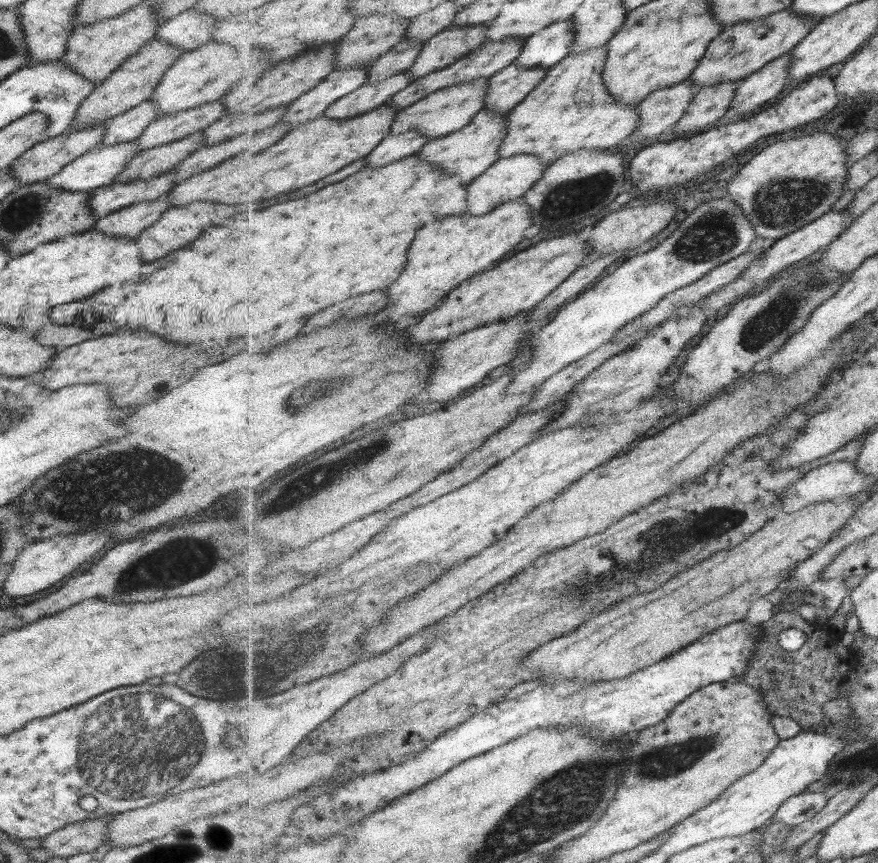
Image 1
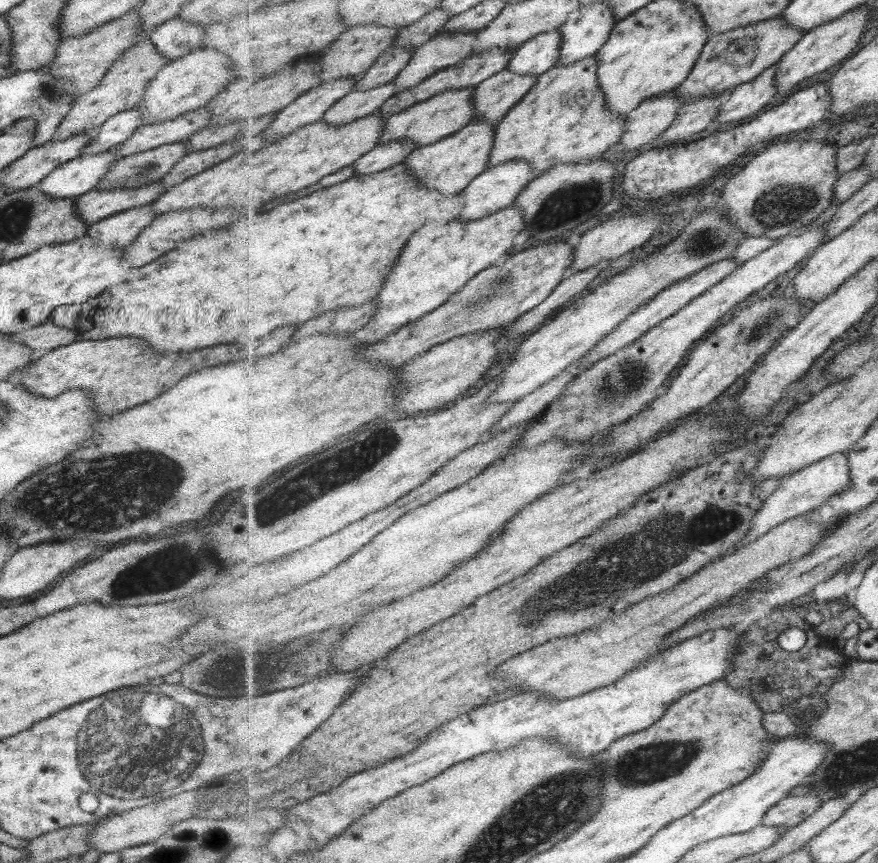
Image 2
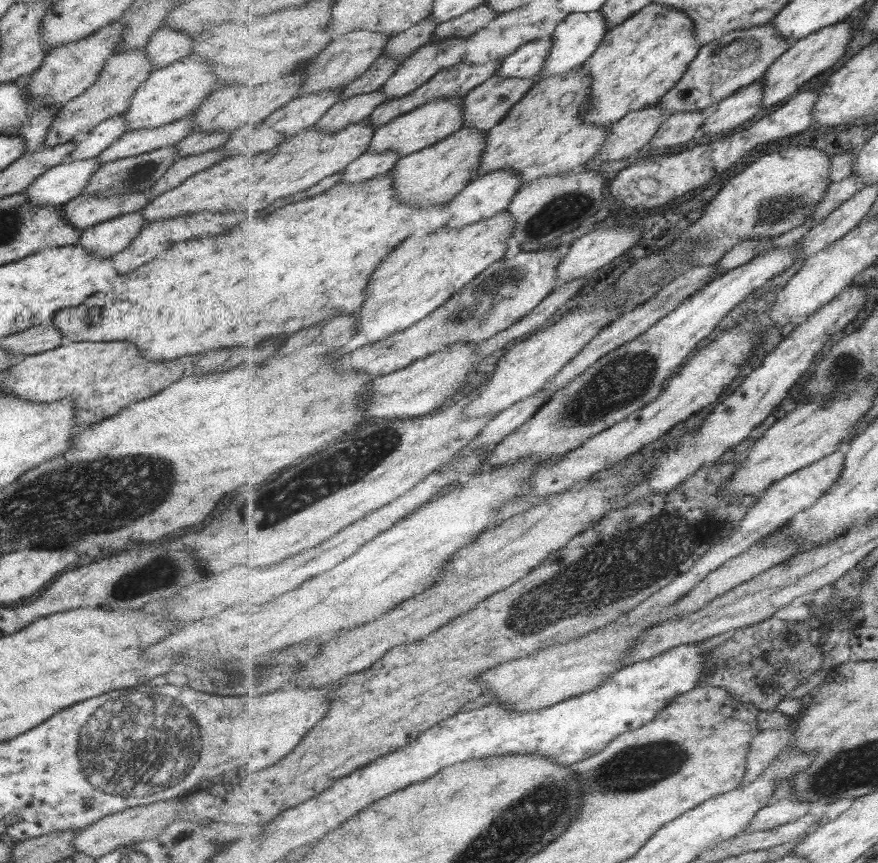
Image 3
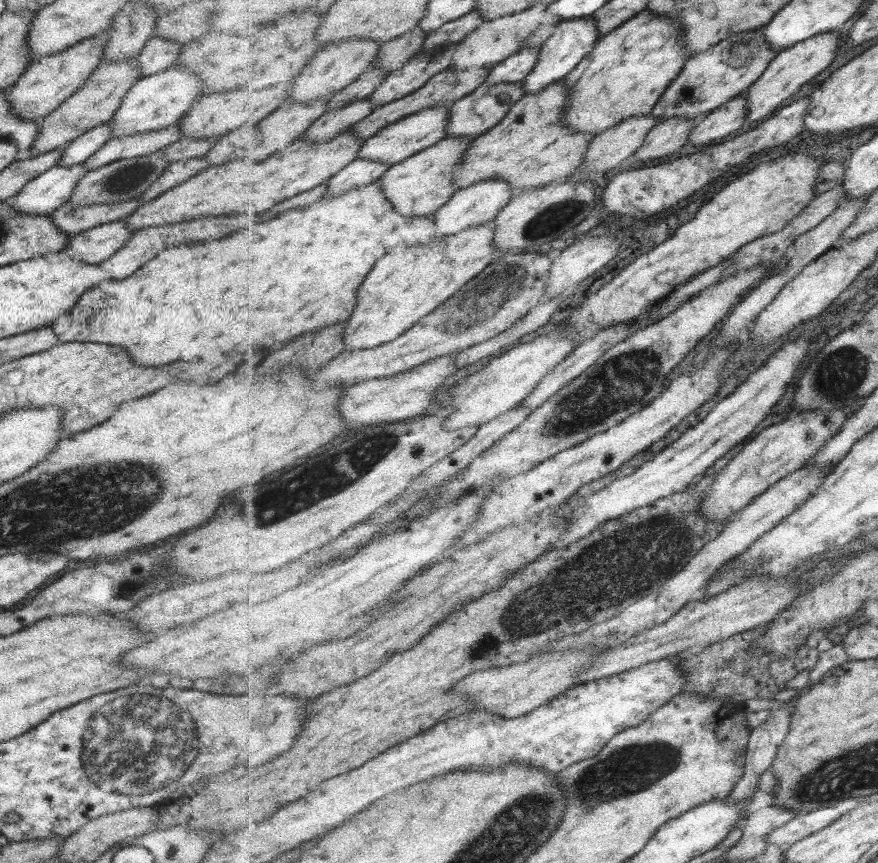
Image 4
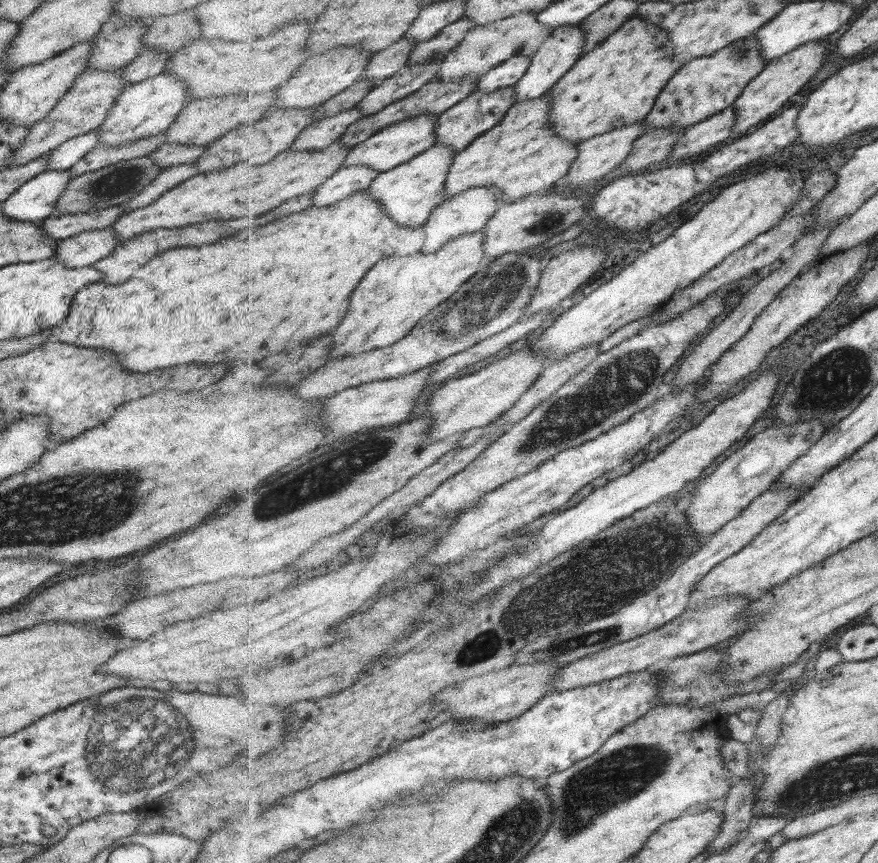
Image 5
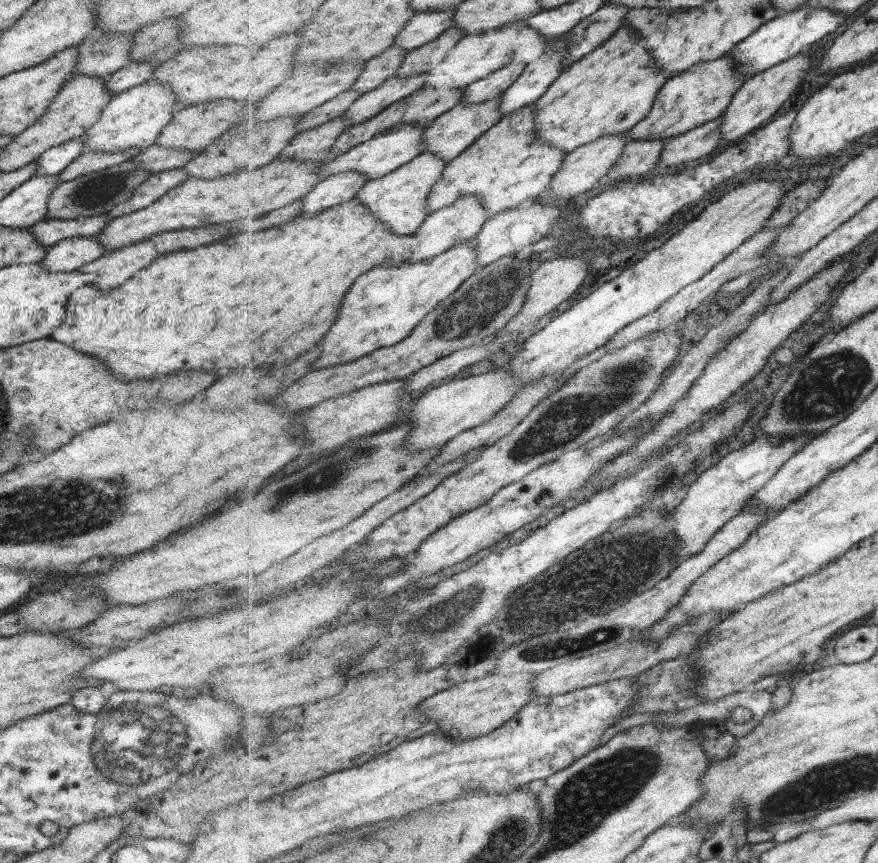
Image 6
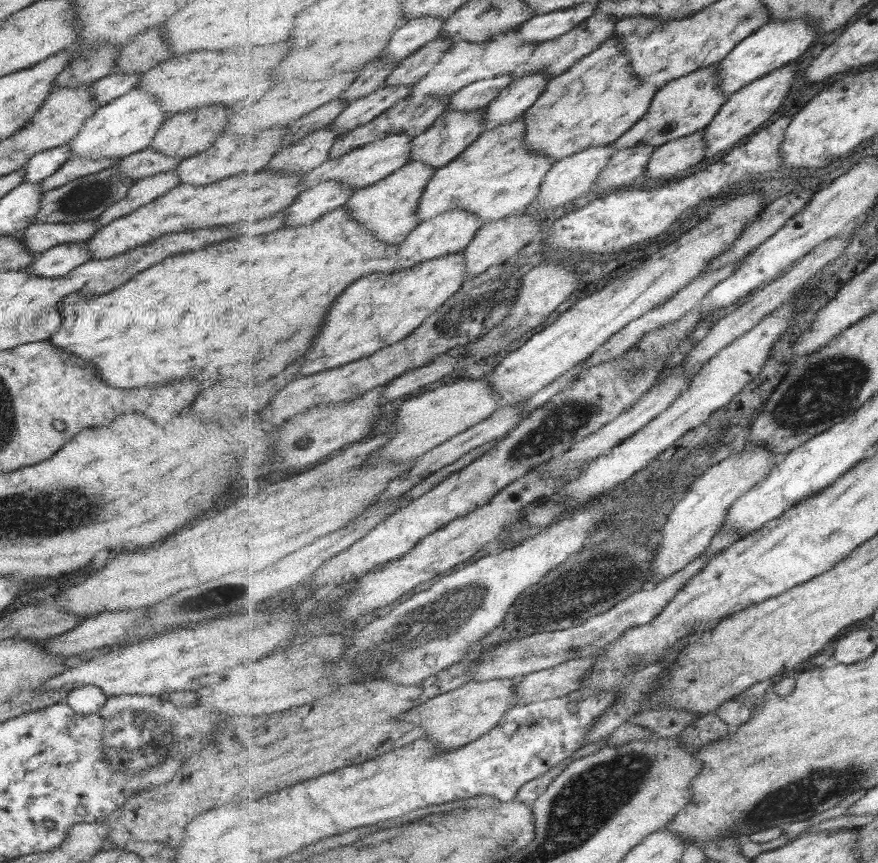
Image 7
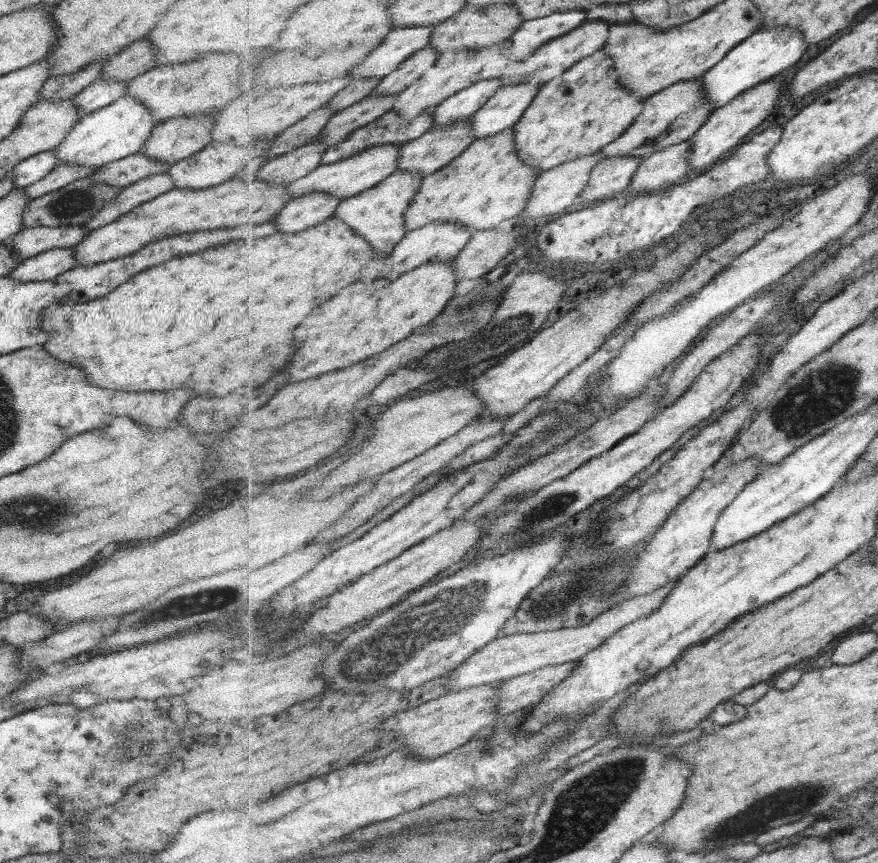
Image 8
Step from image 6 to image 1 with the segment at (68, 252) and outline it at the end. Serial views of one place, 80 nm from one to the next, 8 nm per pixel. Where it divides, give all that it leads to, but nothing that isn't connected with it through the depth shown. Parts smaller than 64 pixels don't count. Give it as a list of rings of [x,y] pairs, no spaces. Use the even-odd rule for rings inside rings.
[[[167,196],[158,197],[149,202],[119,208],[96,219],[93,229],[114,237],[135,239],[145,227],[153,224],[169,208]]]

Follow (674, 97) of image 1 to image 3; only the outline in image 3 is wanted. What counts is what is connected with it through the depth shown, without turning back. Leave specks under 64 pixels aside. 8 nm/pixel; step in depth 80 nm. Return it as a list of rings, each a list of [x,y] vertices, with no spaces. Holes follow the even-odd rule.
[[[661,106],[642,111],[631,111],[609,128],[609,139],[595,158],[600,160],[623,160],[641,148],[645,148],[657,135],[660,126],[668,119],[669,112]]]

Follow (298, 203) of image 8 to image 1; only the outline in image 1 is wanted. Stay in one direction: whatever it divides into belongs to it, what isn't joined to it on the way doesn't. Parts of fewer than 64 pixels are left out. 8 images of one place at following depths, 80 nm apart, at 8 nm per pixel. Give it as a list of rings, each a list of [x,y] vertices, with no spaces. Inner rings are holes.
[[[407,132],[401,136],[387,136],[380,145],[366,157],[367,167],[375,168],[397,162],[398,160],[418,154],[427,144],[419,132]]]

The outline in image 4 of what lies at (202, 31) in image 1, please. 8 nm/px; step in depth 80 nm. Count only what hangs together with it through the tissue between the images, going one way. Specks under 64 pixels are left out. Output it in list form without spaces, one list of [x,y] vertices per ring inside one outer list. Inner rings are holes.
[[[150,37],[140,53],[135,56],[141,78],[167,70],[180,55],[182,44],[168,41],[159,37]]]

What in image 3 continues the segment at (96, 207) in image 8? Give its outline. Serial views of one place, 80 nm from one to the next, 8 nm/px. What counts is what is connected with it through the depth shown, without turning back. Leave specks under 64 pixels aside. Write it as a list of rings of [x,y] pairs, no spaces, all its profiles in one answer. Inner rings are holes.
[[[175,146],[161,147],[146,153],[103,163],[89,179],[87,186],[82,190],[82,194],[94,196],[93,198],[109,198],[108,196],[113,196],[115,193],[133,194],[147,191],[177,159],[175,151]]]

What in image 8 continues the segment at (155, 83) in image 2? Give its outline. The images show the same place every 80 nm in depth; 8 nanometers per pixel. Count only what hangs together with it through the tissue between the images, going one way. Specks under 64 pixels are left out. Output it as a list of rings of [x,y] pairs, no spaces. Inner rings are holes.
[[[121,96],[103,108],[82,115],[53,152],[58,163],[99,168],[141,151],[155,125],[156,122],[149,109],[146,109],[141,102],[135,102],[135,98],[131,96]]]

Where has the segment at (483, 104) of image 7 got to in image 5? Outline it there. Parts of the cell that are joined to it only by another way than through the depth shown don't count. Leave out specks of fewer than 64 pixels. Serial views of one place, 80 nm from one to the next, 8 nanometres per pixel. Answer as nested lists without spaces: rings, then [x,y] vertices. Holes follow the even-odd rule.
[[[514,56],[509,60],[503,62],[503,64],[493,68],[487,75],[484,75],[479,80],[478,89],[474,92],[495,92],[495,90],[501,90],[501,88],[509,88],[509,86],[515,86],[521,81],[521,78],[525,76],[532,59],[528,56]]]

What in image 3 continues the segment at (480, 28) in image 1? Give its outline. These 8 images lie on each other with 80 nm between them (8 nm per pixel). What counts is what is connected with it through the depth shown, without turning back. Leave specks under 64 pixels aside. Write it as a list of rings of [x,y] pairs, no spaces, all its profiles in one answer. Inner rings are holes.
[[[450,38],[431,41],[402,61],[393,77],[381,88],[388,100],[415,92],[443,71],[463,61],[468,39]]]

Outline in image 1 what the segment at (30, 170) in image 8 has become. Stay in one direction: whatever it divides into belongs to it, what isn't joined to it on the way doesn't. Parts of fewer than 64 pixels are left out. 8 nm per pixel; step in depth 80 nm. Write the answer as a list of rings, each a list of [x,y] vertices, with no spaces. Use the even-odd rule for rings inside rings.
[[[145,101],[127,112],[107,120],[105,137],[96,147],[109,146],[137,139],[145,126],[158,117],[158,110],[153,102]]]

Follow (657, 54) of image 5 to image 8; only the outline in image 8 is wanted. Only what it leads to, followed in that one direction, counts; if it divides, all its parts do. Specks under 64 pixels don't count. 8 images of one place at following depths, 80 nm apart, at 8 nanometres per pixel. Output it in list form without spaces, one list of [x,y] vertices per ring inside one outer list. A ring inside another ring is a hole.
[[[603,48],[582,58],[562,76],[541,86],[534,102],[527,108],[518,124],[513,127],[519,158],[536,168],[536,171],[551,170],[564,162],[574,161],[575,158],[599,153],[603,147],[611,145],[611,142],[622,137],[643,112],[646,99],[635,96],[619,82],[619,72],[615,64],[616,62]]]

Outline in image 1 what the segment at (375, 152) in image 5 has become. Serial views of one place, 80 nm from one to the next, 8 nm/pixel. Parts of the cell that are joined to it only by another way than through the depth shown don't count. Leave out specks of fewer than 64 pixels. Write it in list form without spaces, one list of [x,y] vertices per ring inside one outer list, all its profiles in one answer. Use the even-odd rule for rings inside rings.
[[[481,78],[475,82],[458,84],[438,90],[419,100],[416,104],[398,111],[398,117],[394,120],[389,136],[401,136],[407,132],[419,132],[429,139],[439,139],[462,129],[465,129],[476,114],[485,106],[485,95],[489,79]]]

